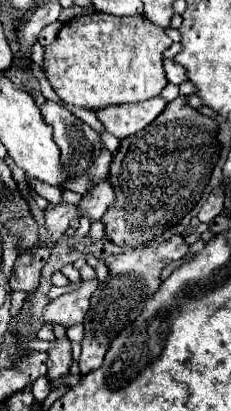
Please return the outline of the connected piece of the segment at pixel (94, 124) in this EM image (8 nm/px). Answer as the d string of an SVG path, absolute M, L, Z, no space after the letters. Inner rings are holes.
M67 106L67 108L71 108L73 112L75 112L75 116L79 116L79 118L83 118L91 128L95 128L99 134L103 134L103 124L101 124L101 120L95 116L95 112L91 112L91 110L83 110L83 108L75 108L75 106Z

